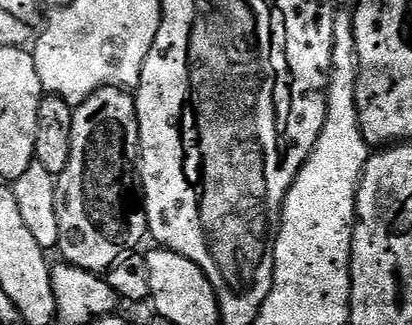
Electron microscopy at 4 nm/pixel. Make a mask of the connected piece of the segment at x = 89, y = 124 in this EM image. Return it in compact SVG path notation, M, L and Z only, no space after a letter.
M99 88L94 94L86 98L86 102L75 105L72 113L74 126L72 127L72 141L70 142L70 162L66 162L66 170L60 175L56 182L56 213L58 214L58 252L63 259L75 268L81 268L87 272L97 274L107 273L108 269L129 252L139 249L144 236L149 235L148 215L144 213L141 193L138 191L138 153L140 151L140 131L136 121L136 98L131 91L122 88Z

